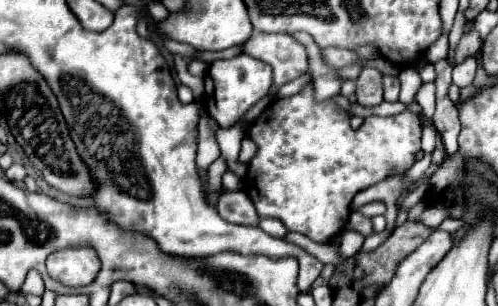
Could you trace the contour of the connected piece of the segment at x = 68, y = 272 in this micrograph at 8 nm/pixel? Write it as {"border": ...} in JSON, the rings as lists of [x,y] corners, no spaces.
{"border":[[[91,246],[61,248],[47,258],[49,274],[67,286],[91,284],[100,268],[100,261]]]}

